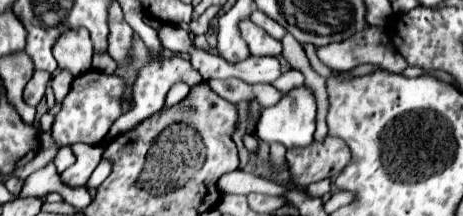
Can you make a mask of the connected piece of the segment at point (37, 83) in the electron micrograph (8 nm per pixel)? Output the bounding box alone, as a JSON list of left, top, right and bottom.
[23,72,51,106]

